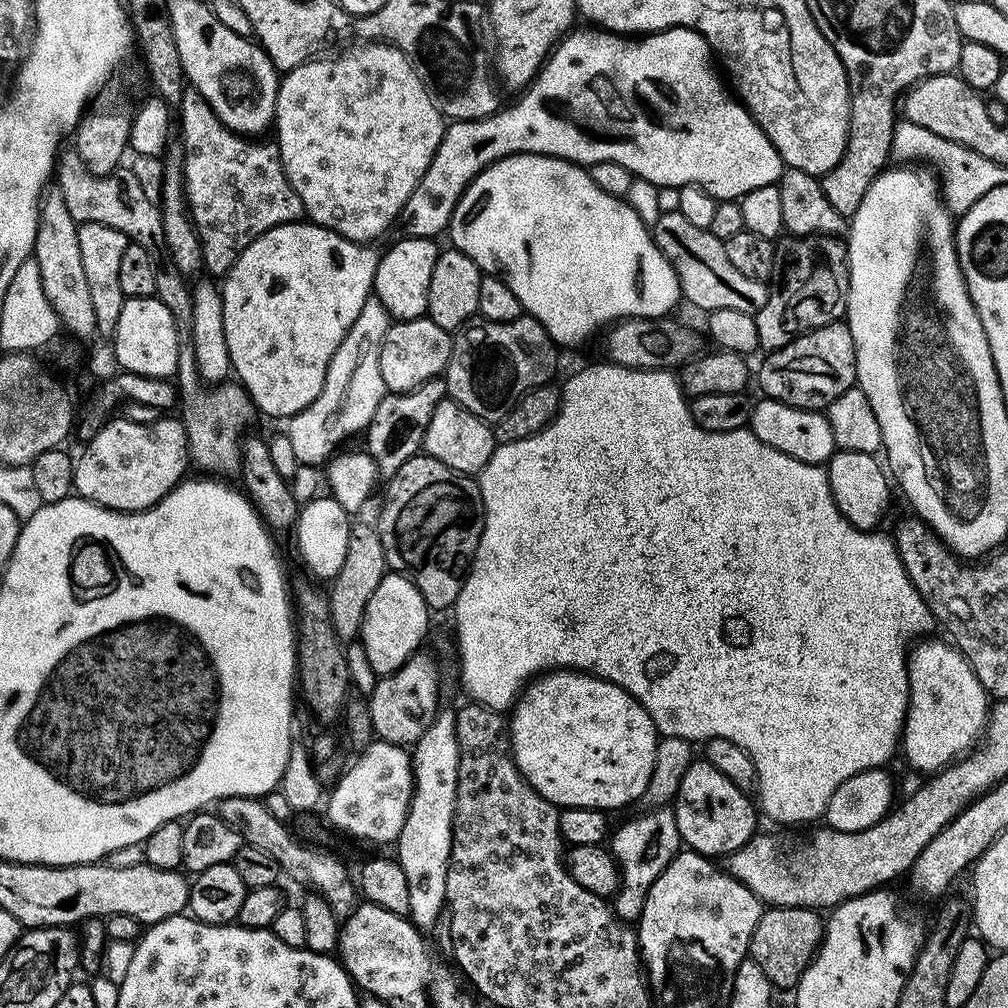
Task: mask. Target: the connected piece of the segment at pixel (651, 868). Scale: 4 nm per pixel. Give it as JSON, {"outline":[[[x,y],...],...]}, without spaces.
{"outline":[[[656,806],[644,811],[648,812],[626,821],[610,836],[610,851],[618,869],[618,891],[614,896],[614,911],[617,917],[625,922],[639,921],[650,886],[654,886],[662,870],[682,848],[676,813],[671,807]]]}

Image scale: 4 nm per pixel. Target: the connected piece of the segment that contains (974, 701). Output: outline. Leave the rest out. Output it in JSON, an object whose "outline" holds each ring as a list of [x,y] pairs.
{"outline":[[[921,639],[907,653],[908,712],[904,716],[902,729],[902,752],[904,748],[904,756],[908,759],[910,767],[917,768],[918,771],[924,772],[923,774],[935,774],[962,756],[980,738],[984,722],[988,718],[990,697],[973,674],[964,653],[956,651],[955,647],[943,639],[928,639]]]}

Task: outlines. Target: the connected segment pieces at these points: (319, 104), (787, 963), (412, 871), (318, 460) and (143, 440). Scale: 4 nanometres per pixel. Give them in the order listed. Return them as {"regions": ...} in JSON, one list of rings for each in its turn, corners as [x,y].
{"regions":[[[[364,42],[361,45],[361,48],[352,48],[349,52],[342,53],[336,61],[313,58],[305,64],[299,64],[293,72],[283,73],[277,90],[274,143],[280,149],[280,161],[290,186],[294,186],[298,198],[302,198],[304,216],[311,223],[336,232],[342,238],[368,244],[376,242],[372,240],[378,239],[391,224],[393,227],[399,221],[402,206],[406,206],[410,194],[414,194],[414,186],[422,182],[422,174],[426,174],[430,158],[434,158],[434,150],[438,150],[438,142],[442,142],[446,120],[440,115],[438,106],[432,101],[432,95],[426,90],[422,78],[418,78],[414,66],[408,61],[408,55],[402,49],[387,42]]],[[[765,907],[758,918],[758,926],[754,926],[752,937],[748,943],[748,956],[758,966],[762,966],[762,974],[777,989],[795,989],[797,982],[802,978],[802,974],[808,969],[808,963],[816,957],[816,952],[820,949],[820,941],[824,938],[825,921],[821,913],[814,908],[773,908]]],[[[444,714],[437,715],[435,721],[422,734],[422,738],[416,741],[410,752],[412,758],[412,766],[414,769],[414,783],[412,786],[412,801],[408,803],[408,817],[404,819],[404,825],[400,831],[400,839],[395,841],[395,855],[398,857],[398,862],[402,866],[402,870],[406,874],[406,882],[410,886],[410,910],[408,916],[413,924],[421,930],[432,928],[436,924],[436,919],[440,916],[440,911],[445,911],[446,908],[446,878],[448,877],[448,860],[452,856],[452,821],[456,818],[456,783],[458,782],[458,768],[460,766],[460,748],[456,742],[456,726],[451,719],[448,720]]],[[[368,299],[326,370],[322,394],[306,410],[287,421],[286,431],[300,465],[323,465],[347,436],[363,433],[374,418],[378,402],[386,395],[382,370],[378,370],[378,354],[382,354],[382,338],[386,338],[389,323],[386,306],[378,299]]],[[[113,418],[104,424],[83,445],[84,453],[75,457],[75,495],[116,512],[144,512],[166,498],[185,479],[184,471],[190,468],[184,421],[167,419],[143,424]]]]}

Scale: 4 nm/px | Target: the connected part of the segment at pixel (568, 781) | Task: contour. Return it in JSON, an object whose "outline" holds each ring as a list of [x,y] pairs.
{"outline":[[[549,670],[537,675],[519,693],[514,707],[510,712],[510,751],[513,760],[516,761],[516,769],[524,776],[524,781],[531,786],[542,798],[549,800],[551,804],[559,806],[561,809],[567,808],[595,808],[609,810],[608,808],[620,808],[623,804],[628,804],[631,800],[639,801],[648,788],[648,783],[652,777],[652,763],[656,757],[656,741],[658,733],[655,724],[648,716],[644,705],[638,703],[625,688],[619,688],[611,680],[602,680],[598,676],[593,676],[587,672],[579,670]]]}

